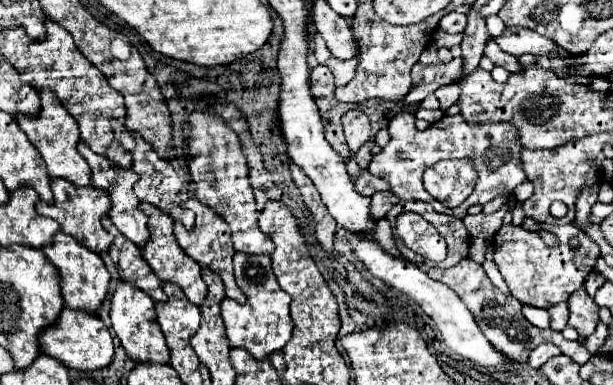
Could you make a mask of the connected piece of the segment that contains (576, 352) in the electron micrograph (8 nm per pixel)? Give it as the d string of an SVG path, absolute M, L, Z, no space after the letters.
M469 257L461 263L457 263L457 267L449 267L449 269L439 269L439 267L433 267L429 273L427 273L431 279L435 281L441 281L441 283L447 283L461 299L463 303L469 307L469 311L473 313L477 325L481 325L481 331L485 333L485 337L491 341L491 345L505 353L509 359L513 359L515 363L527 363L529 359L529 353L539 347L541 343L553 343L557 345L563 355L571 357L575 363L583 365L585 361L589 361L591 353L579 343L579 341L567 341L563 339L561 333L553 331L553 329L537 329L533 327L521 313L521 303L515 299L515 297L507 297L505 293L501 293L497 287L493 287L493 283L489 281L485 269L471 261Z

